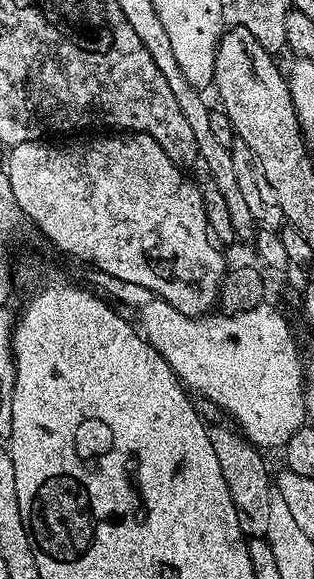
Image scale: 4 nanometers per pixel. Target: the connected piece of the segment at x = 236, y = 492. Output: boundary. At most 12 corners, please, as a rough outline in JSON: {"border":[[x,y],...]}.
{"border":[[209,432],[244,537],[266,537],[273,477],[242,432]]}

